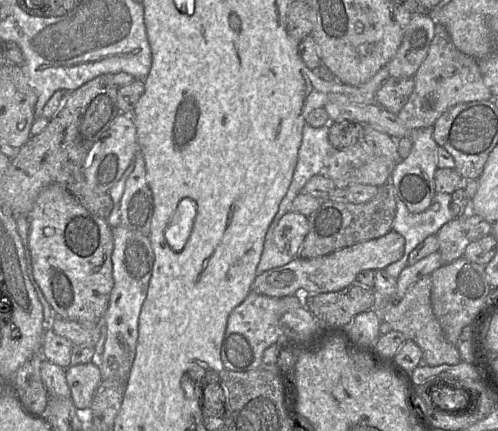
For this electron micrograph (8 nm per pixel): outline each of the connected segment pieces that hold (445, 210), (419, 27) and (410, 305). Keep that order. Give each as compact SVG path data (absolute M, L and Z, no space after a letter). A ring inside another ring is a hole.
M436 193L431 206L421 213L411 213L406 205L396 196L396 216L392 230L405 238L403 257L388 265L385 270L397 279L402 270L408 266L411 251L425 238L437 234L439 229L455 218L450 209L452 196L449 193Z
M414 13L395 56L386 65L389 77L411 78L425 60L434 37L435 20L428 13Z
M431 275L419 279L399 301L390 301L380 312L382 321L387 322L392 330L405 335L406 339L413 340L422 350L423 357L429 366L442 364L456 365L461 357L457 347L447 341L444 332L437 320L431 303Z

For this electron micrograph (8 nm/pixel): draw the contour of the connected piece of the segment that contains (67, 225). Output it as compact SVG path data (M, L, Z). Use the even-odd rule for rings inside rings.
M58 183L40 192L28 218L33 275L53 314L70 321L103 323L114 285L114 242L107 219L89 212Z

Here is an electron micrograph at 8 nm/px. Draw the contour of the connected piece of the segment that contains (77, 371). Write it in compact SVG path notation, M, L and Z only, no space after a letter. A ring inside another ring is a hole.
M94 363L70 365L65 369L70 397L78 410L89 409L93 397L102 382L101 370Z

